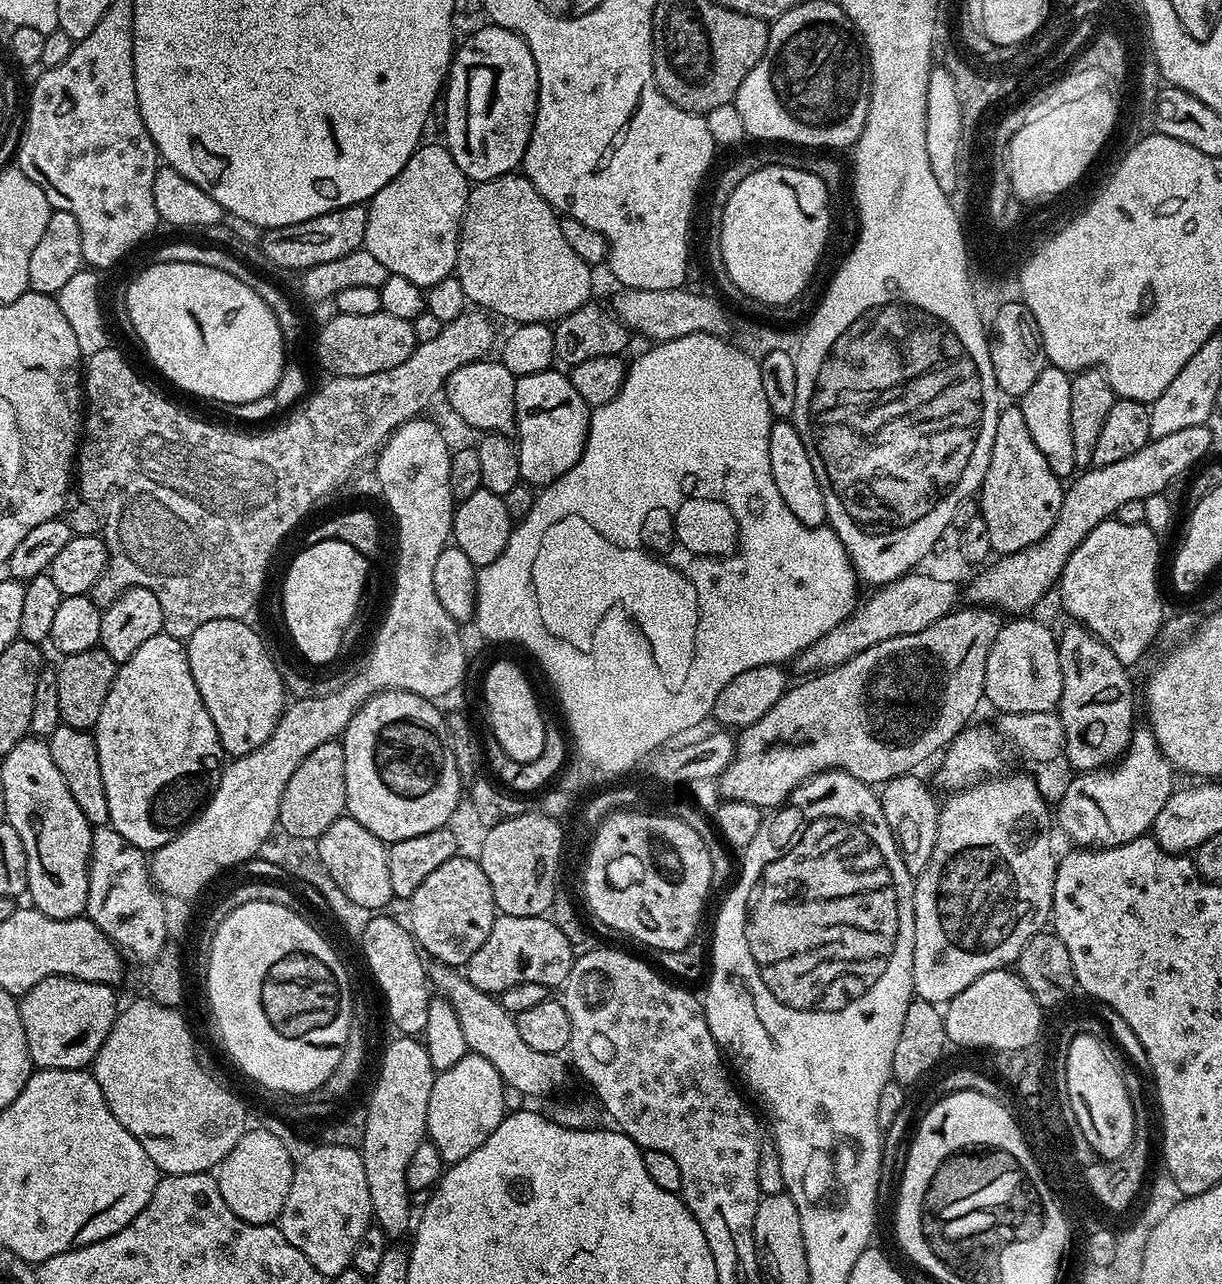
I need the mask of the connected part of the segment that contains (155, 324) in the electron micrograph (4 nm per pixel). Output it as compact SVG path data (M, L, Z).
M166 262L158 264L149 263L149 268L144 268L132 280L132 285L128 288L128 293L124 296L124 304L128 307L128 320L132 323L132 328L136 331L138 339L144 343L144 348L148 351L148 356L152 359L152 364L169 380L172 384L177 384L184 392L193 392L196 396L205 396L208 400L217 400L220 404L237 404L243 406L246 404L256 404L264 396L270 396L274 386L278 386L278 378L282 378L282 370L286 363L284 351L284 335L278 326L278 318L274 318L274 310L246 286L246 282L238 282L234 274L226 274L222 270L214 270L214 266L202 266L194 262Z

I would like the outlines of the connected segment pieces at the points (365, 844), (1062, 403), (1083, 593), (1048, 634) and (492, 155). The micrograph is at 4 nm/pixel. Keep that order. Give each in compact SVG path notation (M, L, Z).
M340 816L321 834L314 844L314 856L358 908L384 910L388 903L393 903L390 869L386 866L388 850L385 841L370 834L370 830L366 830L366 826L359 824L353 816Z
M1045 366L1042 374L1038 374L1038 379L1034 381L1034 386L1030 386L1030 390L1026 390L1026 394L1018 400L1022 418L1026 418L1026 430L1030 430L1030 438L1034 438L1034 446L1042 450L1046 462L1050 462L1050 470L1054 470L1054 474L1061 478L1071 477L1077 471L1074 441L1070 435L1071 385L1072 376L1069 373Z
M1115 518L1102 521L1070 554L1058 581L1060 604L1072 615L1071 619L1091 632L1118 657L1118 662L1133 666L1148 652L1148 647L1156 640L1160 628L1165 627L1164 604L1160 601L1160 588L1156 585L1156 571L1160 568L1161 541L1143 524L1126 526Z
M1012 618L1001 623L994 646L986 658L986 682L984 700L997 708L997 713L1009 712L1050 712L1059 705L1062 698L1062 666L1058 662L1058 636L1040 620Z
M487 27L455 49L442 96L446 102L443 139L454 162L472 182L493 180L521 167L536 117L538 70L528 44L510 30Z

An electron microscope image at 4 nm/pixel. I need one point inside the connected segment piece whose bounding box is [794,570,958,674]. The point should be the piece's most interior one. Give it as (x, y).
(909, 604)

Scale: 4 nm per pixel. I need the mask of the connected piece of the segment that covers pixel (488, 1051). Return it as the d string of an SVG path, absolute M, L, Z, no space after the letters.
M433 963L428 968L428 978L431 987L439 991L437 993L441 999L453 1006L469 1051L486 1058L498 1070L499 1076L511 1091L513 1089L528 1096L546 1096L565 1082L568 1071L565 1059L559 1053L544 1054L526 1045L518 1032L515 1017L502 1007L499 999L478 990L461 971L451 965Z

